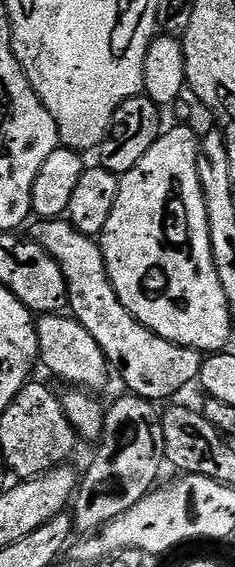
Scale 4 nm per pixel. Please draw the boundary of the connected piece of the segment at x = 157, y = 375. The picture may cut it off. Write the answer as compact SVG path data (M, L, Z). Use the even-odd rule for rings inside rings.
M65 217L43 219L34 222L32 227L33 242L47 249L47 253L55 257L59 269L63 269L69 294L67 307L72 318L79 320L83 329L95 337L99 349L103 349L106 363L116 374L117 371L121 374L126 392L158 401L169 399L179 394L188 383L196 384L200 380L202 352L159 337L121 304L109 280L101 244L94 236L79 233Z

